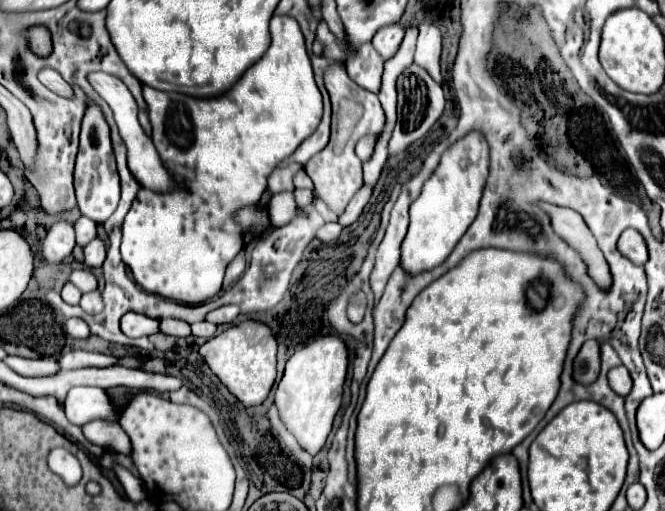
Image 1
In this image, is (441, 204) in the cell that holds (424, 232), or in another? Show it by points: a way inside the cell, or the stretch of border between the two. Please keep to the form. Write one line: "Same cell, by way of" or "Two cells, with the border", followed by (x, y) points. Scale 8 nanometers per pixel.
Same cell, by way of (439, 220)

